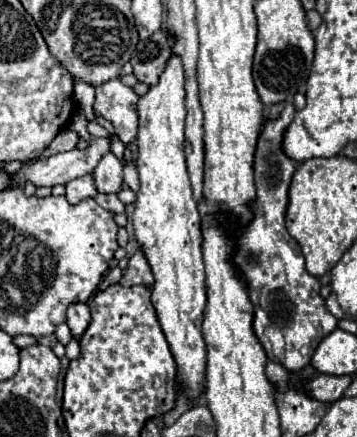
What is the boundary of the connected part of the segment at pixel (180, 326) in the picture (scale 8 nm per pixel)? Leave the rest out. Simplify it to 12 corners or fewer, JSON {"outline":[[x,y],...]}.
{"outline":[[172,53],[138,101],[136,239],[188,397],[204,391],[202,231]]}

